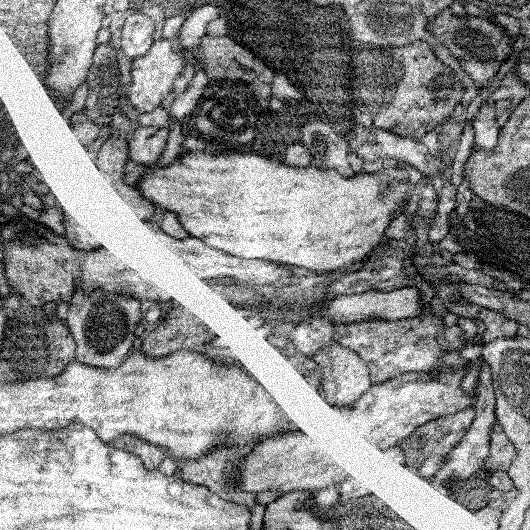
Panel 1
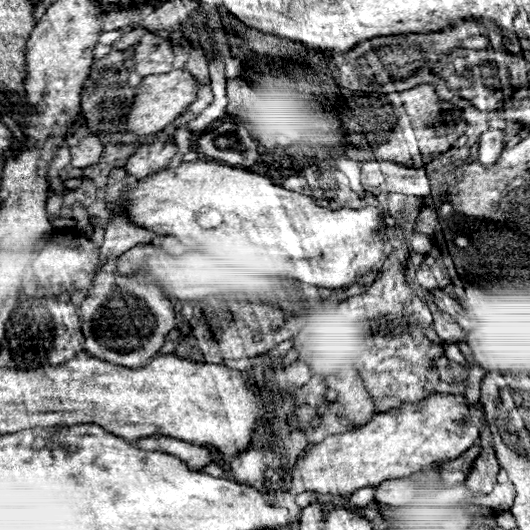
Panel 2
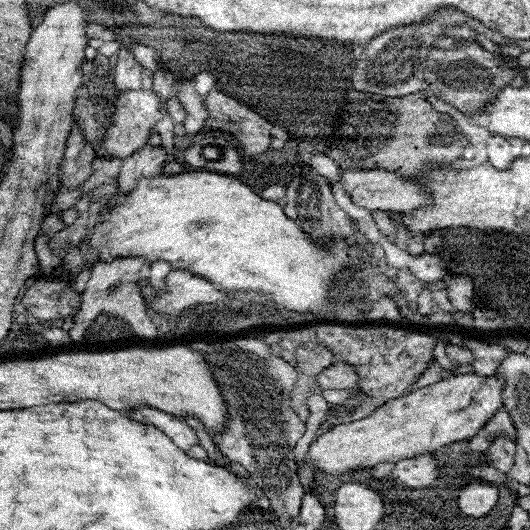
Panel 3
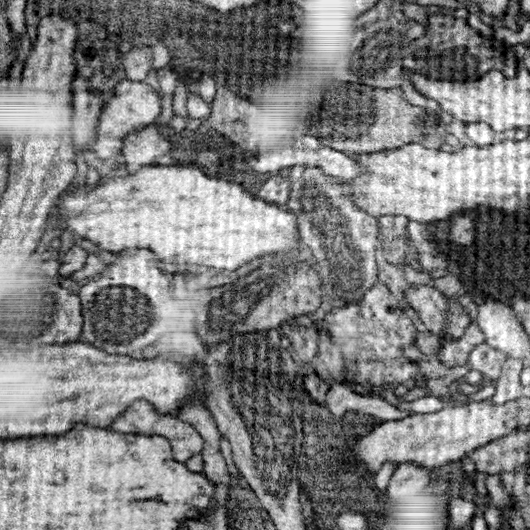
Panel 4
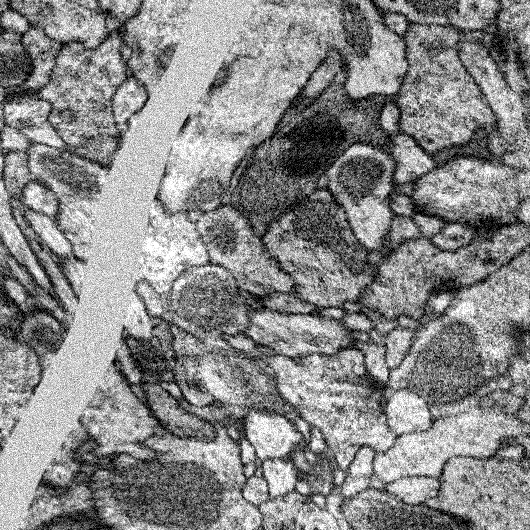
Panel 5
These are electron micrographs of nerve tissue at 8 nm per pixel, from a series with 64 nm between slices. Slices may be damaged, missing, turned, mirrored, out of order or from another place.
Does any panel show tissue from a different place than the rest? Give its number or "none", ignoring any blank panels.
5

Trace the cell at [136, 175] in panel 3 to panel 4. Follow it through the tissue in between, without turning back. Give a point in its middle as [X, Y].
[143, 149]

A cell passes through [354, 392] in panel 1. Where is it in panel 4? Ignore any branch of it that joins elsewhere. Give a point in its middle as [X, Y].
[329, 361]

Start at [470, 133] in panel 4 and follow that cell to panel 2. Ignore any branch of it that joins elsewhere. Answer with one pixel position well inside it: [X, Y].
[491, 146]

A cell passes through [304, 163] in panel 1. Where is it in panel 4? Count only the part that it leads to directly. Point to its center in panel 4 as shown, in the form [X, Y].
[275, 189]

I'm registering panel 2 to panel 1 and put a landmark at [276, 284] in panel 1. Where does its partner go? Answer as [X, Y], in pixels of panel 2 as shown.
[296, 306]

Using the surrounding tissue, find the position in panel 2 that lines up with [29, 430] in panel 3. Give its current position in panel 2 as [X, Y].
[9, 460]

